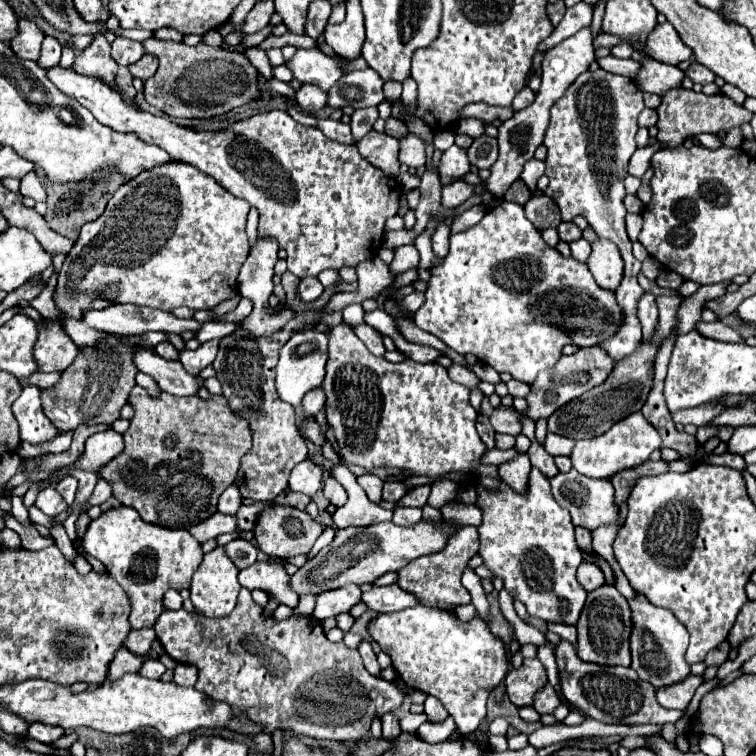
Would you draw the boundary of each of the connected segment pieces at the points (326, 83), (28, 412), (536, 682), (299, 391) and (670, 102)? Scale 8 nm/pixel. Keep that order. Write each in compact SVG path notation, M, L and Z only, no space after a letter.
M298 48L296 54L284 64L294 74L296 80L316 84L322 90L328 90L344 74L338 62L320 52L320 48L310 48L310 50Z
M24 388L22 396L12 404L12 412L20 424L22 442L36 446L60 436L60 430L44 416L40 388Z
M526 658L522 668L512 668L512 672L508 672L504 684L514 706L530 706L534 694L546 684L546 670L538 658Z
M302 330L294 334L284 348L280 348L280 360L276 366L276 392L278 396L292 404L294 408L300 404L302 396L314 388L318 388L324 380L324 366L328 360L328 338L324 332L318 330Z
M674 88L662 96L662 104L658 106L658 140L664 142L666 146L678 146L682 144L688 136L698 136L702 132L718 134L720 130L728 132L732 128L742 128L746 122L752 120L752 112L748 112L742 104L736 104L730 96L726 94L698 94L694 90L686 88Z

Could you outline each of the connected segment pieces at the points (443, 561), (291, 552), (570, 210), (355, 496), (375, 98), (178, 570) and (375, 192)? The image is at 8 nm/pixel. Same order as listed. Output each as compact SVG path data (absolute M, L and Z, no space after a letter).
M462 526L458 528L446 542L444 550L434 552L430 556L420 556L408 564L408 568L398 570L400 574L400 588L408 592L416 592L420 600L424 600L424 606L454 610L456 604L470 604L470 592L462 586L460 578L464 568L468 566L468 560L478 552L478 532L474 526Z
M274 506L264 510L254 526L258 548L272 558L290 558L298 554L308 554L320 534L322 534L322 524L318 524L308 512L290 506Z
M606 70L584 72L576 82L572 82L560 102L552 108L550 126L544 138L544 146L548 148L546 176L550 178L544 194L556 200L564 222L578 214L586 216L588 224L600 238L606 238L618 246L624 260L624 280L616 290L616 300L622 308L622 324L608 340L600 344L614 362L630 356L642 340L638 302L644 296L644 288L638 284L640 262L632 254L632 242L624 226L626 208L622 204L626 196L622 182L628 176L628 160L636 150L636 118L642 110L644 92L640 90L638 82Z
M320 410L316 414L316 422L320 422L320 430L322 430L322 436L324 436L324 458L334 462L332 466L332 478L338 480L338 482L345 488L348 499L344 506L340 506L332 518L334 518L334 524L336 528L348 528L348 526L372 526L372 524L378 524L378 522L384 522L384 520L392 520L392 510L386 510L382 508L380 504L368 500L366 492L360 488L360 484L357 482L356 476L342 464L342 458L338 456L338 452L332 448L332 442L328 442L326 438L326 430L328 430L328 424L326 424L326 412Z
M354 70L346 72L330 90L328 90L328 108L366 108L366 106L378 106L384 100L382 94L380 74L376 70Z
M118 506L90 520L82 538L86 554L98 558L108 574L124 588L130 598L130 626L134 630L154 626L156 616L164 610L162 596L168 588L190 588L192 574L202 564L202 548L192 540L188 530L170 530L158 524L148 524L134 508Z
M60 66L48 68L46 74L60 92L78 100L98 118L100 124L110 126L118 132L138 134L146 144L154 144L166 150L172 158L192 164L202 172L208 172L208 176L214 176L214 180L230 194L254 206L260 214L258 236L274 238L278 246L288 252L288 270L298 278L318 276L326 268L340 270L344 266L356 266L362 260L376 256L378 250L382 248L384 222L386 218L396 216L402 190L396 178L388 178L380 168L364 160L356 146L334 142L326 138L320 128L302 126L288 112L282 110L254 114L246 120L230 124L226 130L220 132L214 130L196 132L192 128L178 126L164 116L154 116L150 112L126 104L114 88L92 76L82 76L76 74L74 70L66 70Z

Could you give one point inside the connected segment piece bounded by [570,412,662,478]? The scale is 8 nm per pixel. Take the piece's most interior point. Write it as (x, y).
(629, 442)

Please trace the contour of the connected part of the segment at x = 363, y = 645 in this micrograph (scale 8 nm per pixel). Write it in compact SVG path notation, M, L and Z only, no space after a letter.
M362 640L362 642L360 642L360 646L358 646L358 652L360 652L362 660L364 660L366 670L368 670L370 674L374 674L374 676L380 676L380 664L378 664L378 660L376 660L376 654L374 654L374 650L372 650L370 642Z

